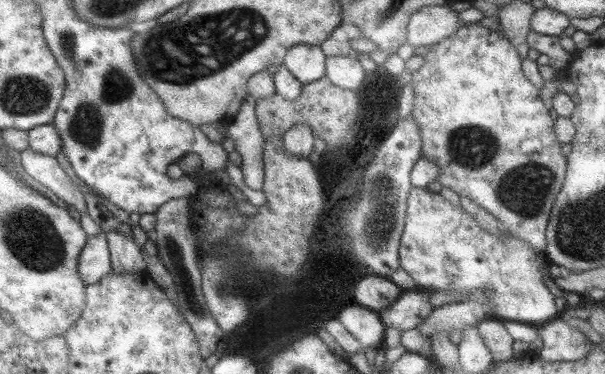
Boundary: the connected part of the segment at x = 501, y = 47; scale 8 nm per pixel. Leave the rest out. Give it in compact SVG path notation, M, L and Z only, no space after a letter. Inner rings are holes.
M474 23L471 26L467 26L467 24L461 25L454 33L432 45L423 56L424 63L411 73L410 85L413 89L414 101L410 114L413 115L414 121L420 128L422 156L430 158L439 167L436 182L440 183L441 187L448 187L448 189L453 190L458 197L467 197L482 206L503 225L506 231L525 241L536 253L542 254L546 245L545 227L553 201L560 191L565 178L567 158L562 155L561 145L556 141L553 130L554 121L550 118L550 113L548 113L547 107L539 96L539 89L536 89L534 84L529 79L526 79L522 73L520 67L521 57L518 52L502 34ZM476 131L480 131L482 137L474 137Z

